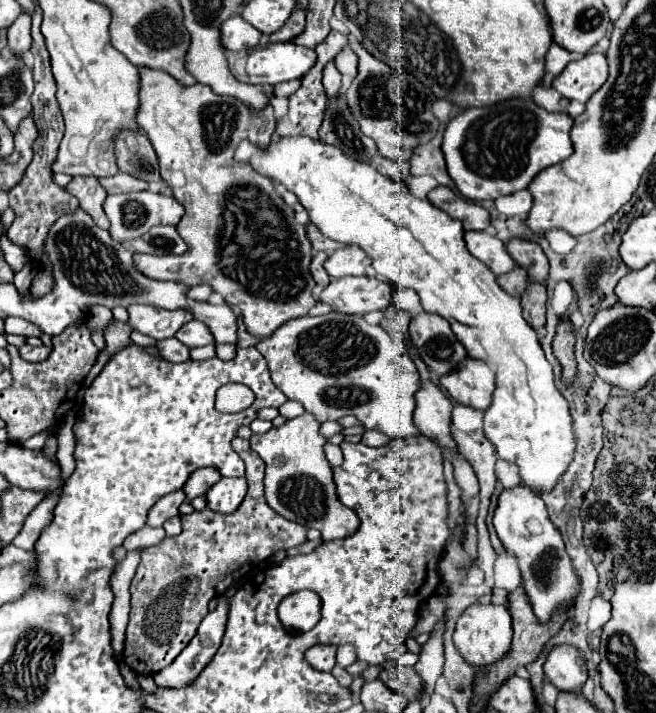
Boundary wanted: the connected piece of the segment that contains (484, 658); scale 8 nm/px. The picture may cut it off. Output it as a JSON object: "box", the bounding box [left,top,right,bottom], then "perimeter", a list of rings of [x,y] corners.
{"box":[454,604,512,666],"perimeter":[[[472,604],[468,606],[456,622],[454,646],[458,652],[474,666],[484,666],[500,660],[512,640],[512,618],[506,606],[502,604]]]}

